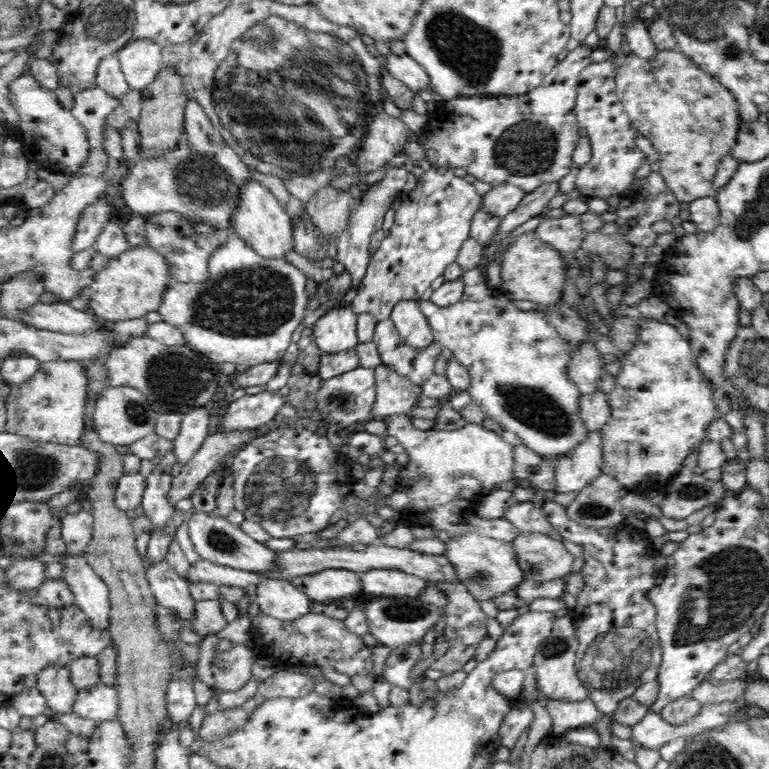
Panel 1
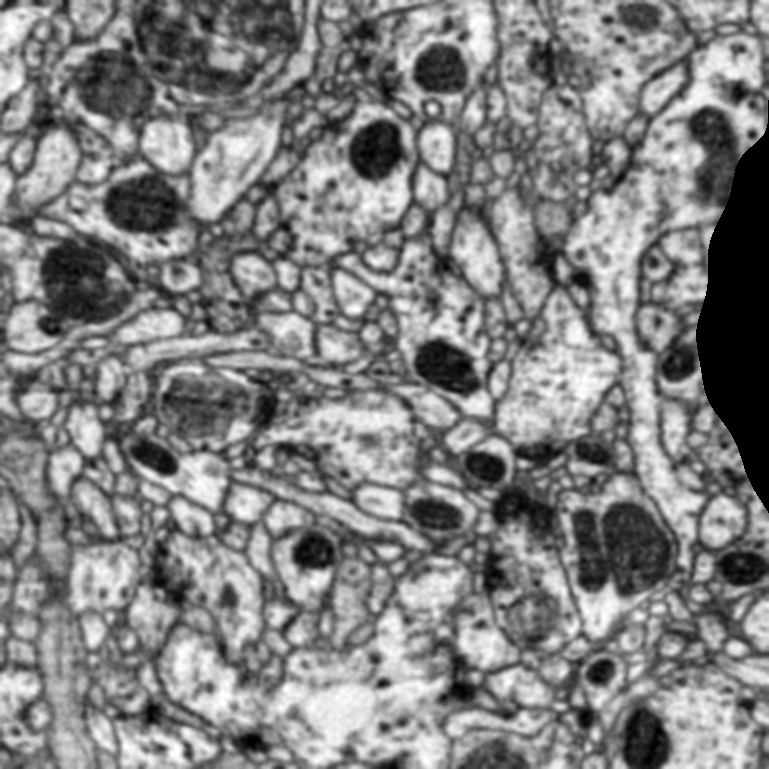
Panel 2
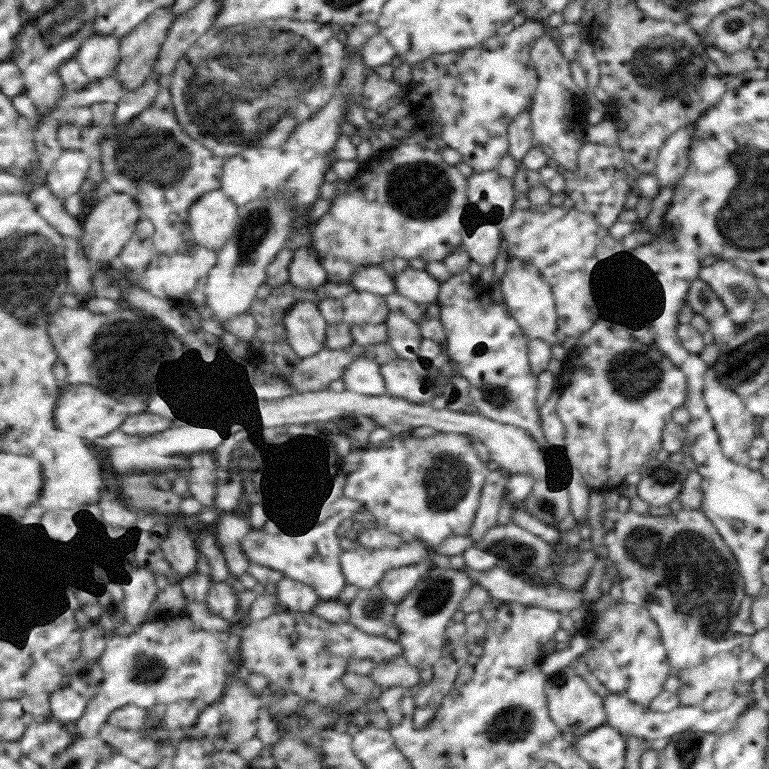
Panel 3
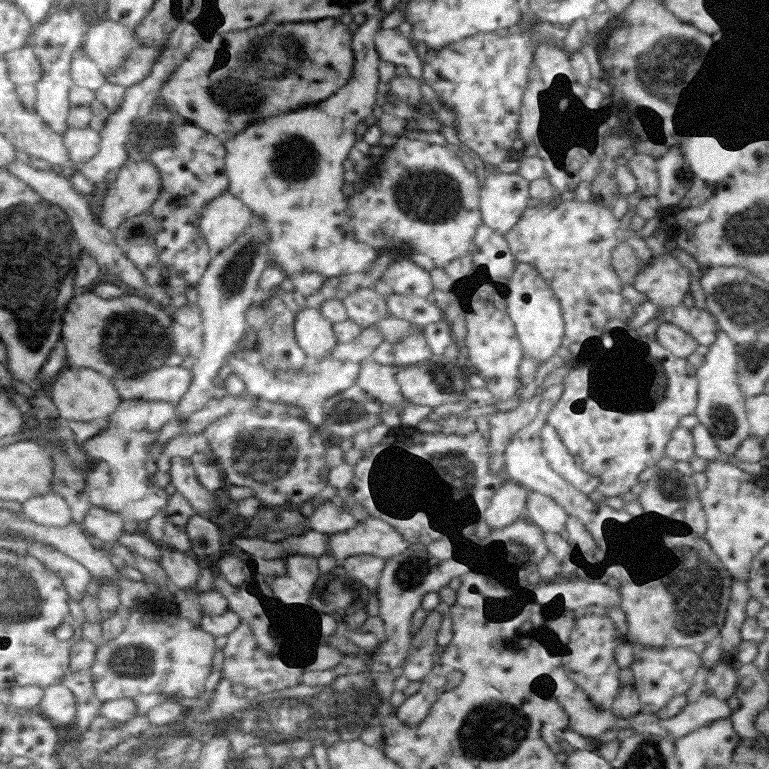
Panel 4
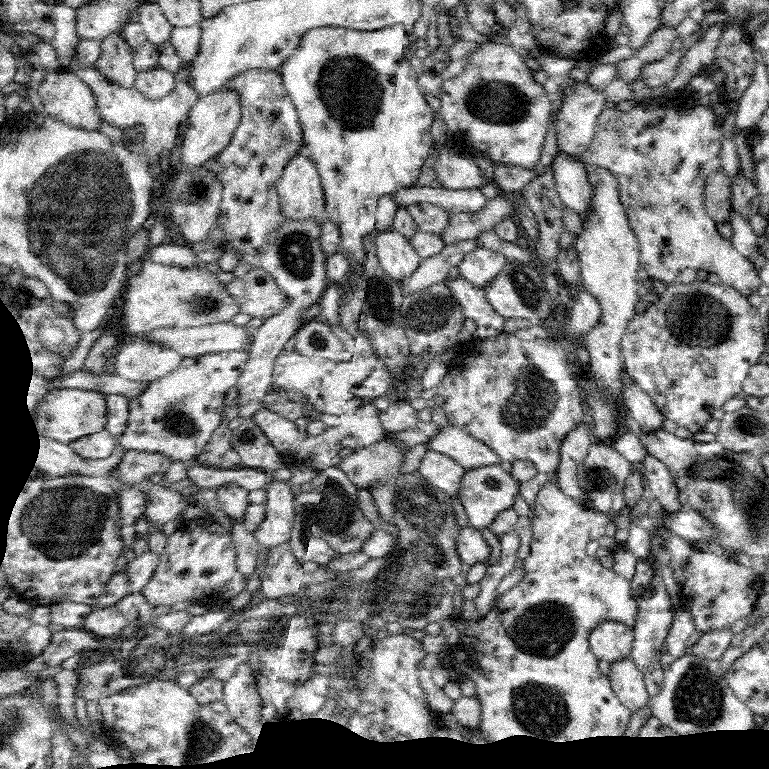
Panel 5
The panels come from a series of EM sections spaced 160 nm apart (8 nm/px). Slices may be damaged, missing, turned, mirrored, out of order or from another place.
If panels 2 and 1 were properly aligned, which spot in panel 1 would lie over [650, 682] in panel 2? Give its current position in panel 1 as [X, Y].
[732, 734]

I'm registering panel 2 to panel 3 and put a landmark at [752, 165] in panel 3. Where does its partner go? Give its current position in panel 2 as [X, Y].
[723, 120]

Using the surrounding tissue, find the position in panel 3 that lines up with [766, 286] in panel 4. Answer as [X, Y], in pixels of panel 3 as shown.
[766, 277]

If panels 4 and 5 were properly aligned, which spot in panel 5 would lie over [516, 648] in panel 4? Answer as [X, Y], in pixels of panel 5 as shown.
[585, 567]

